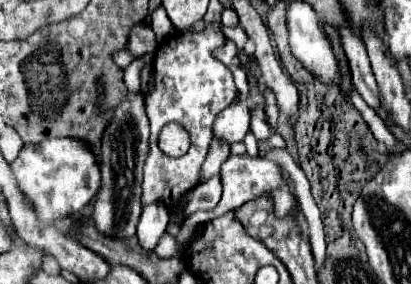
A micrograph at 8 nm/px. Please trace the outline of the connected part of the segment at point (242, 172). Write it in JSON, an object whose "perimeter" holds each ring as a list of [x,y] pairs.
{"perimeter":[[[230,156],[224,164],[222,164],[222,170],[220,170],[220,178],[222,178],[222,198],[218,202],[218,206],[212,211],[204,212],[198,211],[190,215],[188,218],[184,219],[182,227],[176,237],[176,243],[180,250],[182,250],[191,235],[191,233],[196,229],[196,226],[210,221],[238,206],[242,206],[244,202],[248,200],[256,200],[260,196],[268,196],[274,200],[274,212],[278,218],[286,218],[286,216],[294,216],[296,222],[300,224],[302,222],[302,216],[300,216],[300,208],[298,208],[298,200],[294,196],[294,192],[290,190],[290,184],[288,180],[284,178],[284,172],[282,168],[268,160],[268,158],[250,158],[250,156]]]}

